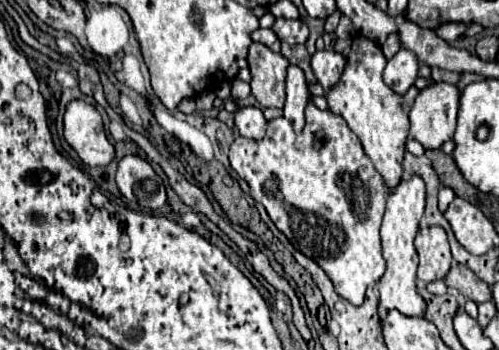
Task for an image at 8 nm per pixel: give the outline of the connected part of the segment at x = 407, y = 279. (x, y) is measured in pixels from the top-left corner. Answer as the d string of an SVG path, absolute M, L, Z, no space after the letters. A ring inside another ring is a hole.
M409 174L407 180L403 178L397 186L389 188L387 210L381 224L381 246L383 246L383 256L387 262L387 272L379 280L379 292L381 292L379 304L385 310L395 308L405 316L423 316L425 312L425 302L415 288L419 258L413 246L413 238L417 234L423 208L425 208L425 182L417 174Z

